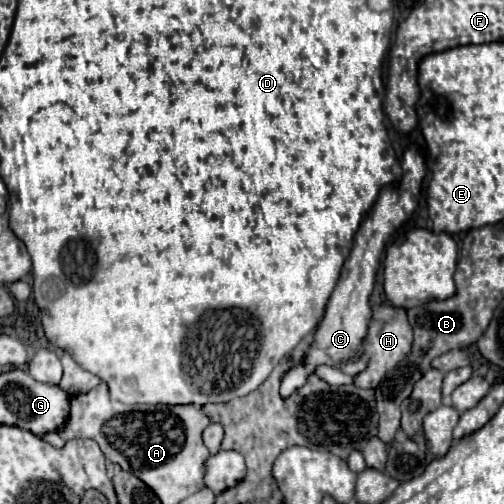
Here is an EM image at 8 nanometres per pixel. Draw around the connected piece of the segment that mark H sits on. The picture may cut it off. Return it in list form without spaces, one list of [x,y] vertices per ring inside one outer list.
[[[378,304],[372,306],[372,318],[368,324],[368,334],[362,344],[362,354],[368,356],[366,370],[354,376],[354,386],[358,388],[376,388],[378,382],[384,378],[384,372],[394,368],[412,348],[412,328],[406,320],[404,308],[396,308],[392,304]]]

